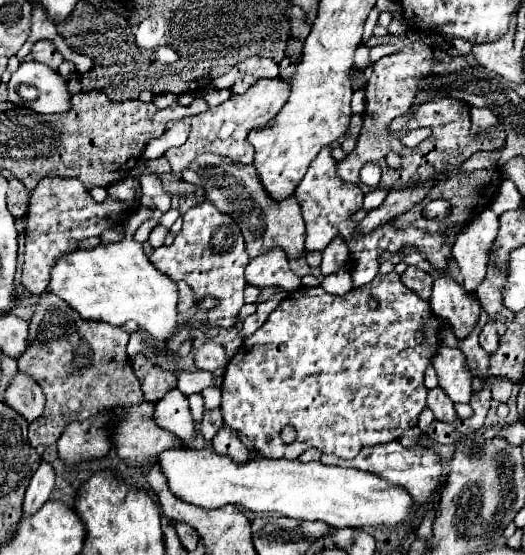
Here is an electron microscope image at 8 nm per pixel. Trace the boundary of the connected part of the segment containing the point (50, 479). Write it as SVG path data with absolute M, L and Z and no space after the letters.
M41 462L39 470L33 474L27 494L25 494L25 504L23 504L23 514L31 516L35 514L47 500L51 494L51 488L55 484L55 474L53 468L47 462Z

